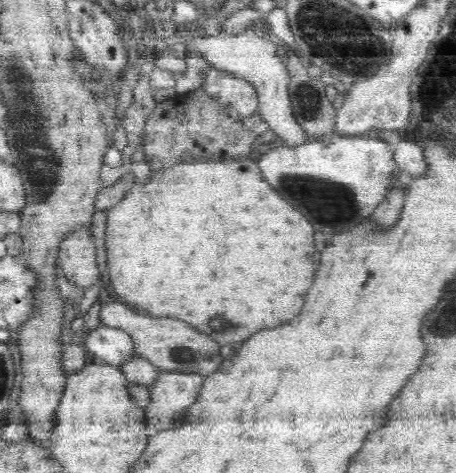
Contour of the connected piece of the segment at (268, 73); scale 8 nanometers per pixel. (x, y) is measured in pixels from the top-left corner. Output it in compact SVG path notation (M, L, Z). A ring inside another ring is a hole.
M248 25L238 35L221 32L217 35L193 38L189 42L189 51L196 49L205 59L208 59L218 70L231 71L235 76L253 82L258 91L261 117L268 122L270 129L279 135L287 145L297 145L306 141L303 128L295 121L288 96L290 75L288 65L279 56L279 45L271 39L257 33Z

